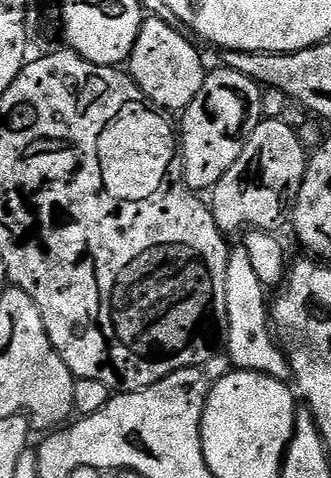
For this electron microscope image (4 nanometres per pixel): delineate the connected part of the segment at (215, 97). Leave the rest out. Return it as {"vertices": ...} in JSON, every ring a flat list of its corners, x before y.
{"vertices":[[227,68,205,73,198,96,178,122,178,154,184,163,184,183,193,192,208,192,226,176,226,168,242,156,246,135,264,118,260,83]]}

